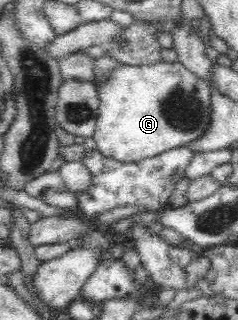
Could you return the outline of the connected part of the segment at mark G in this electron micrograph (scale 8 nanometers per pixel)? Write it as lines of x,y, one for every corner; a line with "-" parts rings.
175,62
117,66
92,80
99,98
93,140
103,156
139,162
199,138
211,122
209,83

